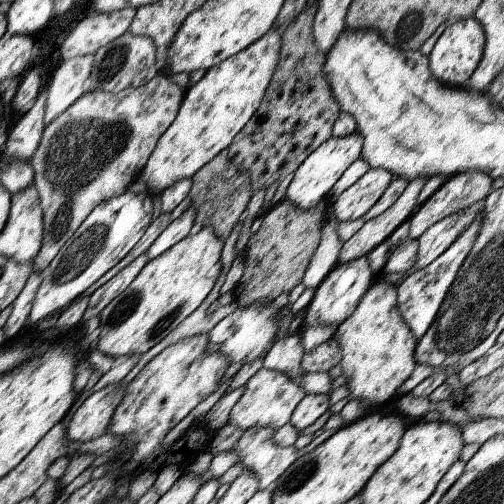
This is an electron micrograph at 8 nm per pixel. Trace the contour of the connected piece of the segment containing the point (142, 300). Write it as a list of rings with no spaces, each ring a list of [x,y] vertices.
[[[208,226],[150,260],[128,289],[120,292],[99,315],[97,346],[100,352],[108,354],[108,332],[112,332],[110,354],[124,354],[128,350],[142,354],[164,344],[168,334],[201,306],[212,292],[222,272],[223,262],[220,259],[224,245],[225,240],[216,236],[214,228]]]

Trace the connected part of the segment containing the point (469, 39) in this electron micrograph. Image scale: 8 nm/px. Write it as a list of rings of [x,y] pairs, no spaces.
[[[476,18],[456,21],[442,32],[442,36],[438,38],[432,52],[427,56],[432,76],[448,88],[464,88],[468,78],[478,68],[478,62],[482,60],[485,43],[484,30]]]

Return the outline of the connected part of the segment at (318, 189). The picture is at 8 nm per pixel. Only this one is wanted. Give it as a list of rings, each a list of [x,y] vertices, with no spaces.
[[[357,132],[350,134],[350,136],[344,136],[344,138],[331,137],[329,140],[326,140],[298,166],[290,186],[286,190],[285,199],[292,206],[300,208],[300,210],[312,210],[316,204],[328,199],[332,188],[336,185],[340,176],[348,169],[348,166],[351,166],[352,162],[362,157],[362,144],[362,136]]]

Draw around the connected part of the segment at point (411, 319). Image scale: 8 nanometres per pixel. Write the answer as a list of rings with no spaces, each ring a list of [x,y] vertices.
[[[484,212],[480,214],[480,218],[476,218],[476,220],[468,226],[468,230],[464,230],[464,232],[456,238],[456,242],[452,242],[452,246],[450,246],[446,252],[440,254],[439,258],[436,258],[434,262],[422,268],[422,270],[412,271],[407,275],[404,282],[396,286],[398,310],[400,310],[406,326],[410,328],[410,331],[415,335],[418,341],[428,332],[428,328],[436,322],[436,318],[438,318],[438,314],[441,312],[440,306],[442,306],[444,298],[446,298],[451,290],[452,282],[456,281],[456,276],[458,276],[458,272],[460,272],[460,266],[462,266],[464,260],[468,258],[468,254],[470,254],[476,238],[478,238],[478,232],[480,232],[482,222],[484,222]]]

